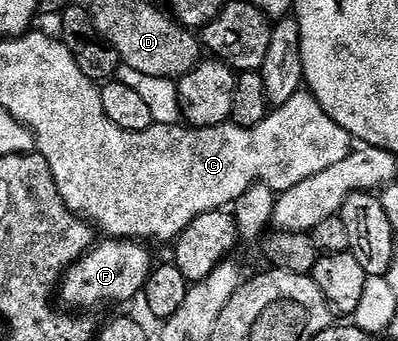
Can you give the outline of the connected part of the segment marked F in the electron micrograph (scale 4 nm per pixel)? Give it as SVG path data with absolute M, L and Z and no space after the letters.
M102 239L63 273L60 282L60 301L67 310L90 311L109 301L130 301L141 294L150 278L150 253L141 241L129 239Z

